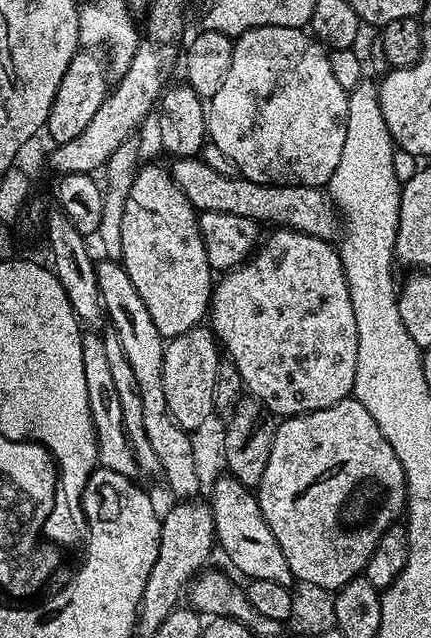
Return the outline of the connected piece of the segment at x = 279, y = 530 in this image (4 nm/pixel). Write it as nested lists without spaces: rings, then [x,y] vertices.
[[[354,396],[341,400],[329,408],[321,408],[317,412],[308,414],[295,414],[291,418],[283,418],[280,426],[274,427],[271,436],[271,451],[269,452],[269,464],[265,464],[265,476],[261,476],[257,487],[257,497],[259,507],[265,516],[265,524],[273,532],[277,544],[281,544],[281,552],[285,552],[285,564],[289,564],[292,579],[308,583],[316,591],[328,590],[334,592],[339,590],[349,580],[360,577],[366,571],[369,564],[369,556],[377,548],[384,532],[393,525],[398,514],[399,517],[404,513],[407,504],[407,477],[401,468],[401,460],[397,460],[397,452],[385,440],[381,428],[377,428],[377,420],[365,412],[365,408]]]

